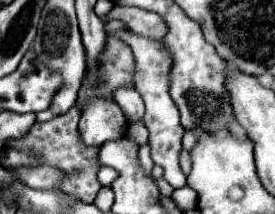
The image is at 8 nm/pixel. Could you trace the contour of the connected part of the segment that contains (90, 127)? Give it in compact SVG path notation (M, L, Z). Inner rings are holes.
M93 96L81 112L79 136L85 146L101 146L107 140L119 138L123 134L123 126L125 116L121 108L103 96Z

